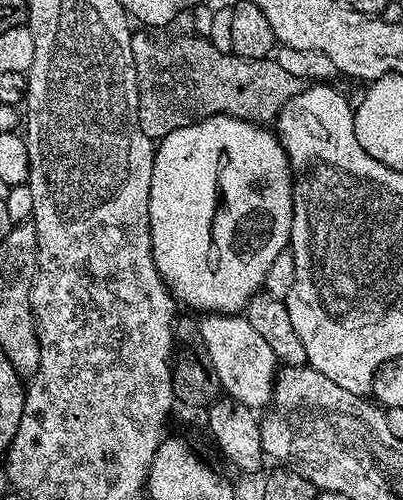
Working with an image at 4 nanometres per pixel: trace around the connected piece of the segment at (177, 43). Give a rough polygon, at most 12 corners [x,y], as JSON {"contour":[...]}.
{"contour":[[197,35],[132,36],[138,125],[277,118],[277,64],[228,59]]}

